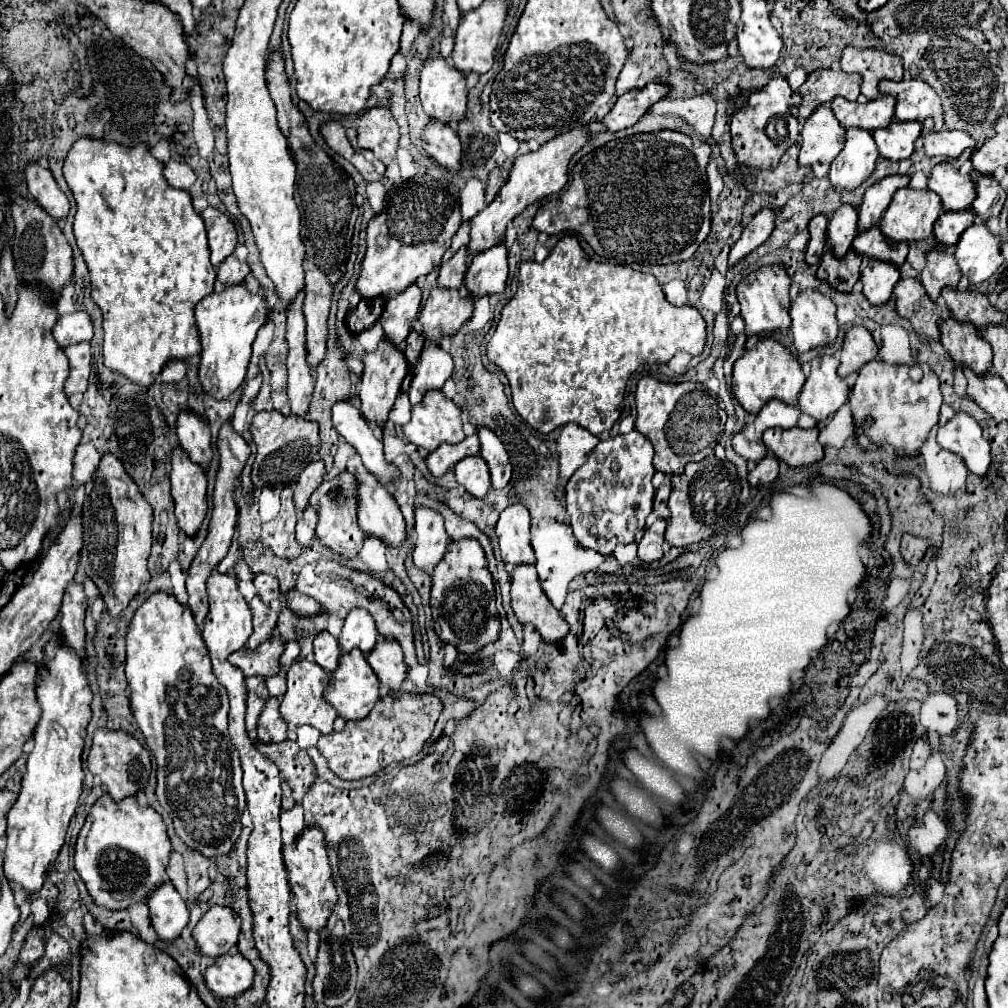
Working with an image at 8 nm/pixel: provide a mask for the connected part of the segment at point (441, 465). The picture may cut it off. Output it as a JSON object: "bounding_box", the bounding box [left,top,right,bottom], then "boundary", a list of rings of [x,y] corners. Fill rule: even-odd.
{"bounding_box":[427,434,479,478],"boundary":[[[477,434],[465,438],[459,444],[443,444],[443,446],[439,446],[435,452],[431,452],[427,456],[427,466],[429,466],[431,474],[435,478],[439,478],[449,468],[453,468],[455,462],[459,462],[461,458],[475,456],[475,454],[479,454],[479,436]]]}

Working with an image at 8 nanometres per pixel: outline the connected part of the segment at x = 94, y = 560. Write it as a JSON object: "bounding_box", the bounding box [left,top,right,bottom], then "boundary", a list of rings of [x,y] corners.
{"bounding_box":[81,454,151,618],"boundary":[[[105,454],[101,458],[99,470],[93,474],[93,480],[85,484],[81,566],[87,578],[91,578],[99,588],[107,604],[107,612],[113,618],[117,618],[151,580],[147,570],[151,524],[151,506],[147,506],[147,500],[139,494],[139,488],[123,470],[123,464],[113,454]]]}

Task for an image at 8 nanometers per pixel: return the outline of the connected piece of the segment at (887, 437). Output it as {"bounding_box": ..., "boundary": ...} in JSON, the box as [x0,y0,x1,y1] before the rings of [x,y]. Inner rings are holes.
{"bounding_box":[851,360,943,456],"boundary":[[[871,360],[859,368],[857,384],[851,390],[851,410],[857,426],[857,434],[869,436],[871,442],[887,442],[897,450],[903,450],[909,456],[915,456],[929,436],[931,428],[939,422],[939,408],[943,404],[939,378],[929,372],[927,366],[921,366],[923,378],[919,382],[909,376],[911,366],[905,364],[887,364],[883,360]]]}

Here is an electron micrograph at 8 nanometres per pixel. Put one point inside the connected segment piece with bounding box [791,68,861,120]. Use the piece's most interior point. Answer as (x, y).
(821, 86)

